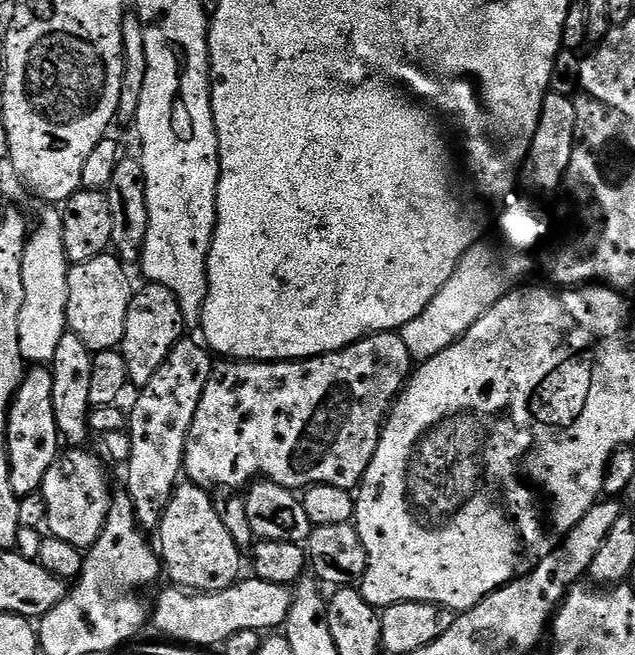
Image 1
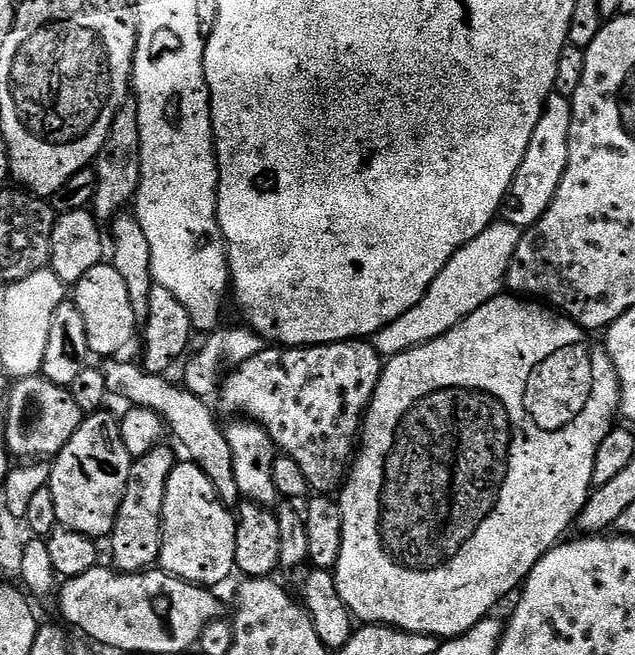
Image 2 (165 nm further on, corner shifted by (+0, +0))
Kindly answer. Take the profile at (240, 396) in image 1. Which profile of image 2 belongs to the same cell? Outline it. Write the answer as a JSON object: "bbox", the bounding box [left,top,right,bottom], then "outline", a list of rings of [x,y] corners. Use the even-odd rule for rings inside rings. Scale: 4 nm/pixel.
{"bbox":[218,338,385,494],"outline":[[[364,338],[343,340],[340,344],[317,344],[310,348],[268,346],[256,357],[225,375],[219,387],[218,399],[226,411],[233,412],[233,417],[247,418],[263,426],[277,449],[298,462],[313,493],[332,494],[343,485],[350,471],[350,461],[362,432],[368,404],[384,372],[384,366],[385,361],[375,343]]]}

